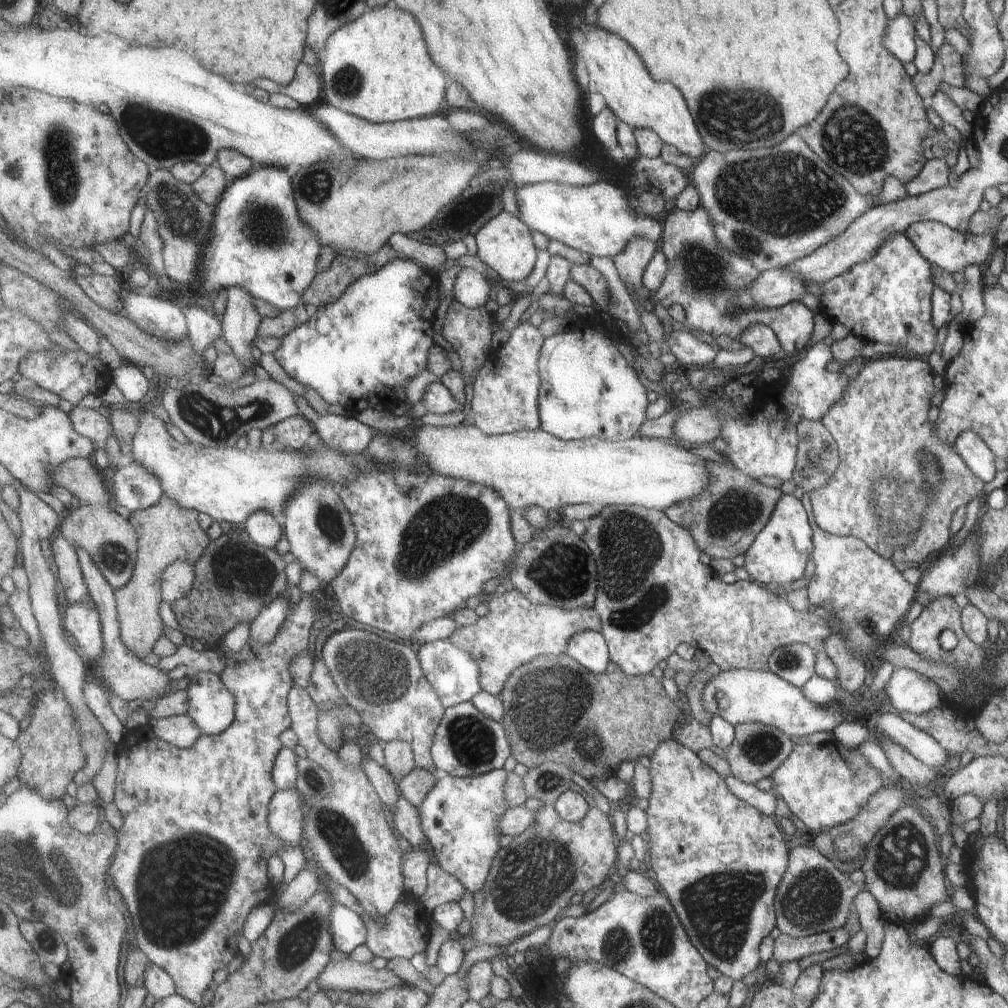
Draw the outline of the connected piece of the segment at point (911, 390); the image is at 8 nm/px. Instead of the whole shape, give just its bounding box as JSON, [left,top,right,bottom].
[809,356,991,564]

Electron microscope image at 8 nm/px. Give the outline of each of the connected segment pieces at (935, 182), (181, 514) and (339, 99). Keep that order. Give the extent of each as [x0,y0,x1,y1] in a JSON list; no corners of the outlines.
[[905,158,951,196],[117,494,211,660],[321,6,449,124]]

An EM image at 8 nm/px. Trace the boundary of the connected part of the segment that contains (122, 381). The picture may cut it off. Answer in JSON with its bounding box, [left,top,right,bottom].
[113,362,155,402]

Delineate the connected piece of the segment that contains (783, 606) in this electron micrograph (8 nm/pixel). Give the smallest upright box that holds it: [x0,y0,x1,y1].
[583,506,831,676]

